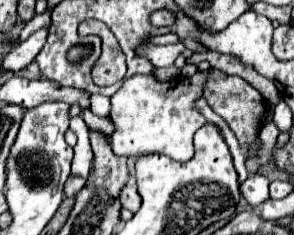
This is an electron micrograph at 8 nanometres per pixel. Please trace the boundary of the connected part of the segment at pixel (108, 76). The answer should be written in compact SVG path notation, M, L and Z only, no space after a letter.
M103 45L103 53L93 67L93 83L113 85L125 77L125 55L119 45Z

